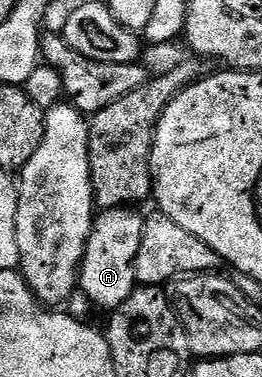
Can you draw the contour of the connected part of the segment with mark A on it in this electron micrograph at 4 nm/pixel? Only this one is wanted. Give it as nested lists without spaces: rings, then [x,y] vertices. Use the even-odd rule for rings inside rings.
[[[119,208],[116,210],[103,210],[94,219],[94,231],[86,245],[86,255],[82,261],[80,271],[80,290],[86,293],[98,306],[103,306],[106,312],[113,312],[132,292],[136,289],[134,276],[134,261],[140,252],[140,244],[146,228],[146,218],[138,215],[139,211],[134,208]]]

